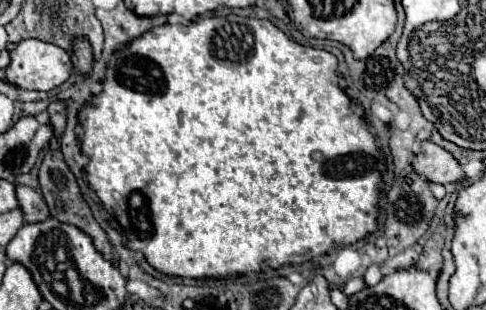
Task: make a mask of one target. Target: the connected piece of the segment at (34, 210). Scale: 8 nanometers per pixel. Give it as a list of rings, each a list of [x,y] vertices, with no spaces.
[[[16,185],[16,199],[20,203],[20,209],[24,211],[26,223],[38,223],[38,221],[44,221],[50,217],[40,191],[26,187],[26,185]]]

